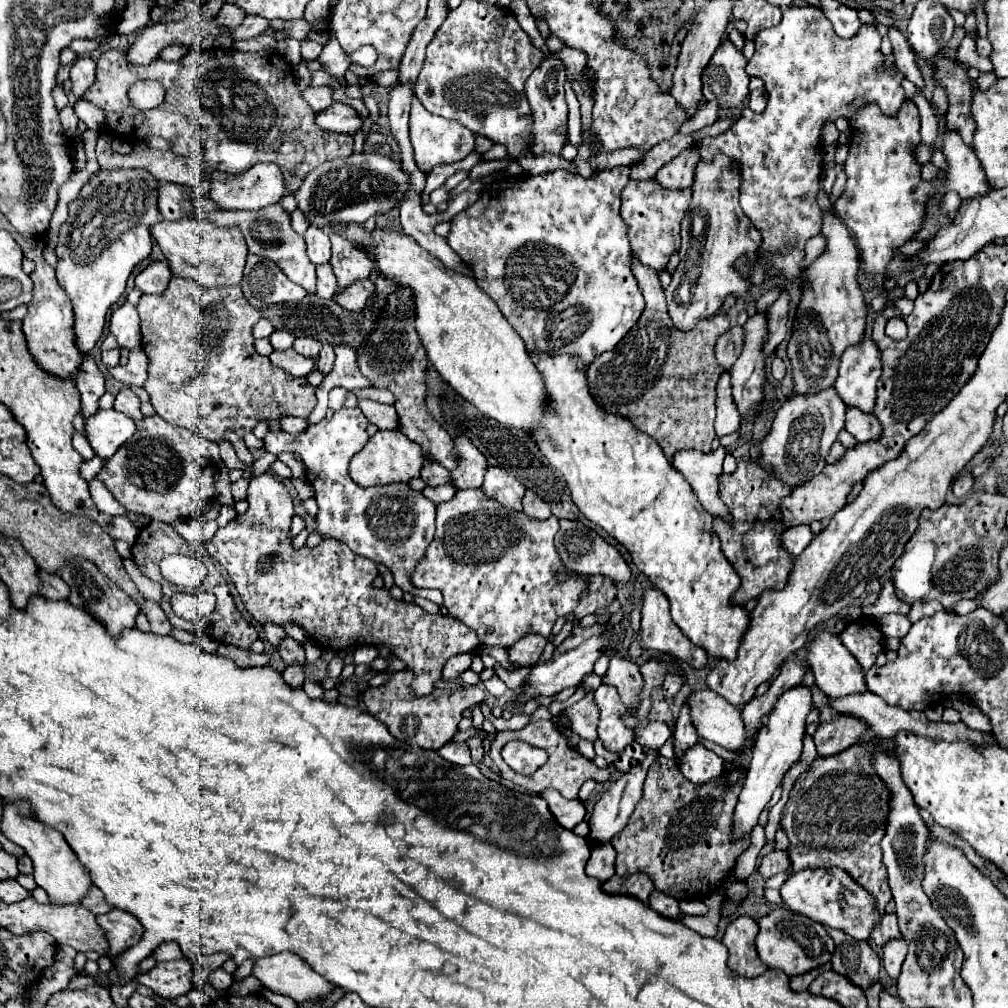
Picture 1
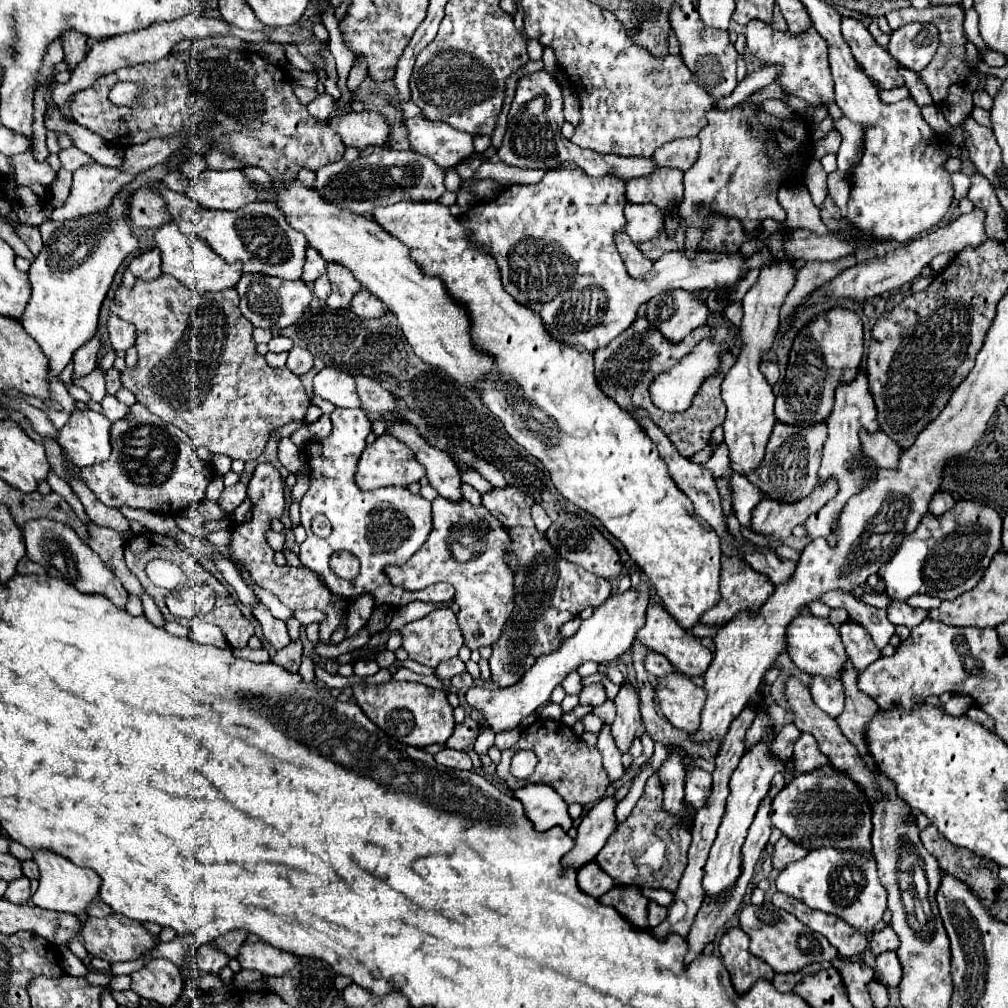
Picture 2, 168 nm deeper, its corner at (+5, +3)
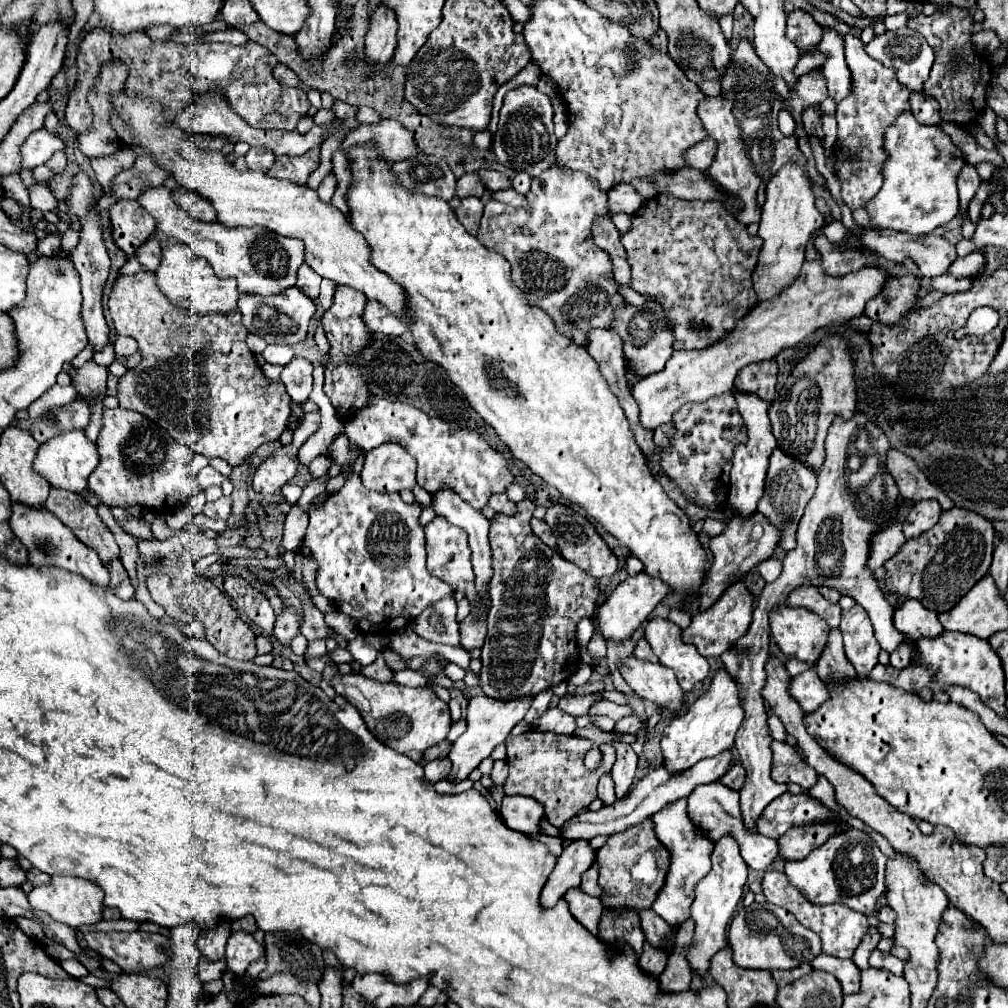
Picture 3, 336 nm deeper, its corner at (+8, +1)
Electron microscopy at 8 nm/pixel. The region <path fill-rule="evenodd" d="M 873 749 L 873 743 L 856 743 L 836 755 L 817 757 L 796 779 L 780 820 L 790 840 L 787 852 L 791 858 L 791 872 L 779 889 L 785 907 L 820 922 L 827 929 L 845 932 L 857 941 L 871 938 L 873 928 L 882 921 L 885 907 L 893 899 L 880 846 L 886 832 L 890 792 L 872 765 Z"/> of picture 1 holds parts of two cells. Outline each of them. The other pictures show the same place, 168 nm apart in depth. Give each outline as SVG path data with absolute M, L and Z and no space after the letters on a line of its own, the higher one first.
M856 743L836 755L817 757L810 768L796 779L789 794L790 798L782 810L780 823L790 840L787 852L791 858L791 871L799 872L806 868L842 868L876 898L877 911L884 913L885 907L893 899L880 846L886 832L890 792L884 781L877 777L872 765L873 749L873 743Z
M806 868L799 872L791 871L779 890L789 911L820 922L827 929L845 932L857 941L868 941L873 928L882 921L883 913L877 911L876 898L842 868Z

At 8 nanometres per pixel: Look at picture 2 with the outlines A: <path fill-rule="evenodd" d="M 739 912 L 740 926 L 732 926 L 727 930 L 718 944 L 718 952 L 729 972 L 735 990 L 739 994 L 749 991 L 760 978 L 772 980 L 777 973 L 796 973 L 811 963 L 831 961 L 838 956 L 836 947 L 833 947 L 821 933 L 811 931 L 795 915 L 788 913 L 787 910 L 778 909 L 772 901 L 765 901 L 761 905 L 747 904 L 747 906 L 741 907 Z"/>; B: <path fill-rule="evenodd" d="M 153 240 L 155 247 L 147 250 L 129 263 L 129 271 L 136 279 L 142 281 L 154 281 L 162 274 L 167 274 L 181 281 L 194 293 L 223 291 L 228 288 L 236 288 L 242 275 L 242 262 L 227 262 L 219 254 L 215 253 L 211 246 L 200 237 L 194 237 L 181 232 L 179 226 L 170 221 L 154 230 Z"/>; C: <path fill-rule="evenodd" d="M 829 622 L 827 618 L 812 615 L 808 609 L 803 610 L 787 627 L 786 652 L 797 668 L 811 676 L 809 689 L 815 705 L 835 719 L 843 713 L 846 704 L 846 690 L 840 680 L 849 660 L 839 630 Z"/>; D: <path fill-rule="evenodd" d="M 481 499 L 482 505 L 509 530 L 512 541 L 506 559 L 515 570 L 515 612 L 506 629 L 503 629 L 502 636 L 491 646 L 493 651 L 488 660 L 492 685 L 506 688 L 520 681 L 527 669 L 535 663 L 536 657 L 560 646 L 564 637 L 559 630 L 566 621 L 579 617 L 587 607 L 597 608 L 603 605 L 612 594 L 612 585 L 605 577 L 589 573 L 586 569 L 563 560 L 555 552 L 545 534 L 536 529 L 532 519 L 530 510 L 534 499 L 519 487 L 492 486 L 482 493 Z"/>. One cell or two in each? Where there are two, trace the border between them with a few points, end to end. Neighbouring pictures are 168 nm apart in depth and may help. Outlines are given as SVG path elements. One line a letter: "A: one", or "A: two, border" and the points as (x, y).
A: two, border (740, 926), (749, 938), (748, 948), (756, 956), (764, 960), (776, 973)
B: two, border (155, 247), (159, 251), (162, 273)
C: two, border (812, 678), (818, 675), (825, 679), (839, 680)
D: one

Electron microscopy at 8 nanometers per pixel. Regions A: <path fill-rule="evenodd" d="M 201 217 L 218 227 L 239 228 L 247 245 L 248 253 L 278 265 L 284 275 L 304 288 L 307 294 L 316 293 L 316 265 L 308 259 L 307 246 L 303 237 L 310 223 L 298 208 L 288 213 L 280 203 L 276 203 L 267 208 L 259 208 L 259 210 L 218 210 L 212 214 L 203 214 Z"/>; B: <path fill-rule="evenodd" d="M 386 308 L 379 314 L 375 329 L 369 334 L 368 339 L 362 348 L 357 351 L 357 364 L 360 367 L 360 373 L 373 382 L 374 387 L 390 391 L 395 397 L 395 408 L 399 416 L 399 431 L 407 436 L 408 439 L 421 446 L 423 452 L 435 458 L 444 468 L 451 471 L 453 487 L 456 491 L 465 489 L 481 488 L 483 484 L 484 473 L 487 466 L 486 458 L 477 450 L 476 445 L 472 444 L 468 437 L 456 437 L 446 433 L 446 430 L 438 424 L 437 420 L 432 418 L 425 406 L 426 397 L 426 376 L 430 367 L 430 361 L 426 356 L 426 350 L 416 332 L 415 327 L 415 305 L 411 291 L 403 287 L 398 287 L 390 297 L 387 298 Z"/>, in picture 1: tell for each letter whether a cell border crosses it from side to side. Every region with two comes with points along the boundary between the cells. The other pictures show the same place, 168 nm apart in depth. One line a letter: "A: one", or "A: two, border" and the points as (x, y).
A: two, border (290, 213), (289, 225), (302, 237)
B: two, border (454, 439), (454, 450), (457, 458), (456, 466), (452, 471)

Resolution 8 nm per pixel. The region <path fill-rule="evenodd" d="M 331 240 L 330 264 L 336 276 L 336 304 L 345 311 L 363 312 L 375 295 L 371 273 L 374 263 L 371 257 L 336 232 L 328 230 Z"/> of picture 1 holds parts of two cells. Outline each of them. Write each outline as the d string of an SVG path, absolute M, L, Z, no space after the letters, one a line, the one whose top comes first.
M328 230L331 240L330 264L336 276L335 293L343 292L358 280L369 279L374 271L371 257L336 232Z
M369 279L358 280L348 288L335 295L336 304L339 304L345 311L352 313L363 312L369 301L375 295L374 281Z

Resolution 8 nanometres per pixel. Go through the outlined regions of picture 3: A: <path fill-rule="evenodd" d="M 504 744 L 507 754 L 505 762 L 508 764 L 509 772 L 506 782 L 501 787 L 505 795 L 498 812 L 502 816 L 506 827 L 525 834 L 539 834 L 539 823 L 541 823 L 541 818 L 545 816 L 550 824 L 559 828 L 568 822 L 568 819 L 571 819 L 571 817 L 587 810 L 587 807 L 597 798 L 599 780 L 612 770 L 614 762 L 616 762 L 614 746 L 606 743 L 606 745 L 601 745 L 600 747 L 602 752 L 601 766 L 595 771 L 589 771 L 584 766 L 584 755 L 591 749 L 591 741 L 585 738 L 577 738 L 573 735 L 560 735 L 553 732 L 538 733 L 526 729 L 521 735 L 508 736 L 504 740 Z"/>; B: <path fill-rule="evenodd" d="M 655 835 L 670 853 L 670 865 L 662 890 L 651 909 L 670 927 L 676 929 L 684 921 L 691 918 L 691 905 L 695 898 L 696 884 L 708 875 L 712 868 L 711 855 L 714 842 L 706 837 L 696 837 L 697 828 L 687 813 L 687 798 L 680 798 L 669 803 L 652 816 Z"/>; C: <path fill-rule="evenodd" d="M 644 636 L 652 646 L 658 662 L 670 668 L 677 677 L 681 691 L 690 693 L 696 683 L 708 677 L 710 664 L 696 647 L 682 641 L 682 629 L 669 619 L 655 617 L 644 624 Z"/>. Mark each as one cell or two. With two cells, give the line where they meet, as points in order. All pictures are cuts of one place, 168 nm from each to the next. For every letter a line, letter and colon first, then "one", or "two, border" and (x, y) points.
A: two, border (505, 795), (519, 794), (531, 797), (540, 804), (545, 815)
B: one
C: one

